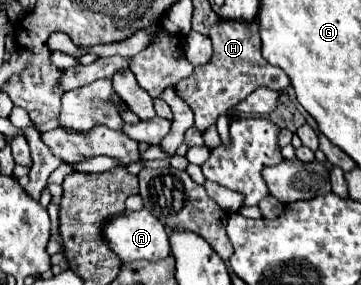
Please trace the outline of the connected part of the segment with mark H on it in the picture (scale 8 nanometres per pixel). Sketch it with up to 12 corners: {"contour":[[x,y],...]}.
{"contour":[[219,20],[177,94],[201,132],[255,88],[291,84],[253,24]]}

